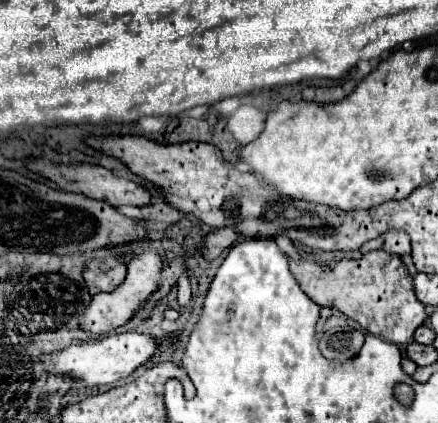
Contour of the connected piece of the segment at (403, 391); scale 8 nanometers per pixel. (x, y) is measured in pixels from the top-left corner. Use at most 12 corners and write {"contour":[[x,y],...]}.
{"contour":[[405,383],[395,385],[399,403],[413,403],[413,389]]}

